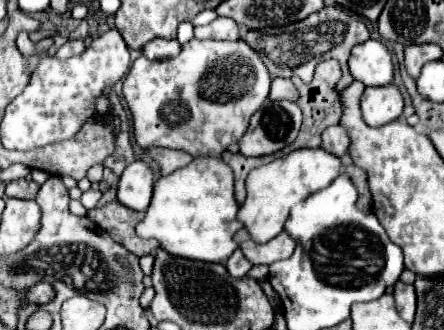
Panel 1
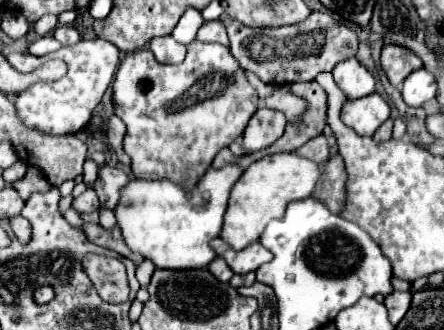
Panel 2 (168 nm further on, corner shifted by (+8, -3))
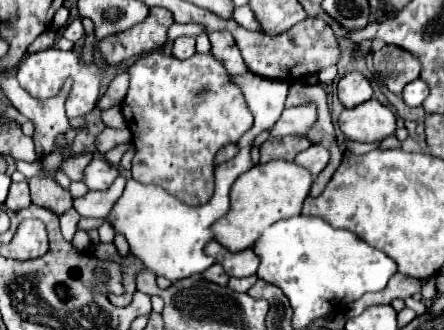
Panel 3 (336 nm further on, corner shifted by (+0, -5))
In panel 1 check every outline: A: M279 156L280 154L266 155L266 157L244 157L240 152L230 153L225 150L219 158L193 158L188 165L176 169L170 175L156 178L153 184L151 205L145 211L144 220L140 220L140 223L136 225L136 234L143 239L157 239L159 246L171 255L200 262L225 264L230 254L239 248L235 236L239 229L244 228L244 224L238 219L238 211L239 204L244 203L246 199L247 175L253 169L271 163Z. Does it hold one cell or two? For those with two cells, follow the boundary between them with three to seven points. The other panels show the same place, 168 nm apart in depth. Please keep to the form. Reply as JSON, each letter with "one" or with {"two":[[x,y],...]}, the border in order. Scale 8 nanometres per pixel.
{"A":{"two":[[218,158],[232,171],[232,190],[234,198],[239,203]]}}

